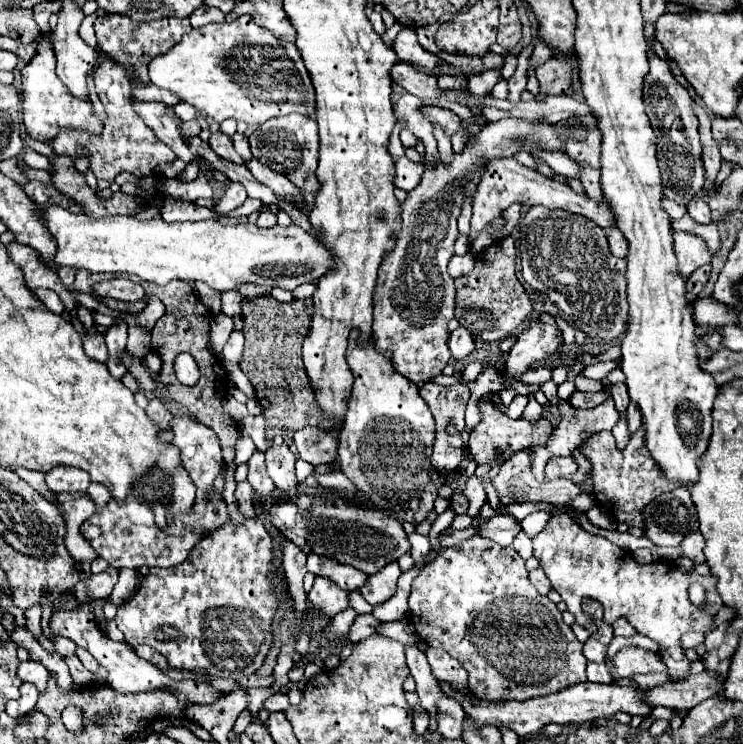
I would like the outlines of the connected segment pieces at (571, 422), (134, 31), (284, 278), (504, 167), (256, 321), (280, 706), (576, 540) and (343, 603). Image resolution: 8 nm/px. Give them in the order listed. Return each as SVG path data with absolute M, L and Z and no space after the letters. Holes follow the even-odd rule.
M607 399L603 405L595 409L573 409L569 403L559 403L559 411L563 415L561 423L555 429L555 435L545 447L533 447L533 473L539 481L543 479L545 463L553 455L571 455L571 451L591 433L613 429L619 421L619 411L613 405L613 399Z
M115 13L99 15L95 19L93 27L95 27L95 35L97 35L97 47L109 59L113 59L115 63L125 67L131 87L149 85L147 65L151 63L151 59L173 49L173 45L177 45L181 41L181 37L191 31L187 17L185 19L157 19L157 21L139 23L139 21L131 21L131 17L123 17L123 15L115 15Z
M57 205L43 209L41 215L57 239L57 255L53 259L57 267L71 265L91 273L131 273L143 281L161 285L181 279L203 281L221 293L245 283L295 291L299 285L313 283L323 277L323 273L329 273L333 265L331 251L323 249L323 243L315 235L305 233L297 225L261 229L253 223L223 225L217 219L167 223L161 217L139 221L131 215L93 219L85 213L75 215Z
M499 159L499 161L491 161L485 167L483 179L479 181L477 193L473 195L473 217L471 217L471 233L469 233L469 251L473 253L473 241L479 237L479 233L487 227L487 223L501 215L511 203L525 203L525 205L543 205L547 209L565 209L577 215L583 215L591 221L595 221L599 227L603 229L611 229L613 227L613 213L611 213L611 205L607 205L607 201L593 201L589 195L579 195L575 193L569 185L559 183L555 179L547 179L541 173L521 165L517 159Z
M271 295L249 297L243 301L245 317L245 355L241 355L239 367L255 387L257 401L263 407L267 421L267 437L291 437L305 425L323 425L323 413L315 405L315 391L307 381L301 343L311 323L313 299L293 299L291 303L279 303Z
M275 693L275 695L271 695L271 697L263 703L263 707L259 709L259 719L265 721L263 711L265 711L265 713L273 713L273 711L285 711L287 707L289 707L289 697L287 697L285 693Z
M551 515L551 521L547 523L547 527L533 539L533 549L535 549L533 555L539 559L539 567L543 569L543 573L551 581L553 589L567 603L567 609L577 617L577 623L581 627L585 627L589 633L595 633L595 629L597 629L595 621L581 607L583 599L595 599L603 607L603 623L611 625L615 619L625 617L641 635L647 635L649 639L659 643L657 655L663 659L663 663L667 665L667 671L669 671L669 675L673 679L689 677L691 661L683 653L681 635L687 633L687 631L703 631L703 633L707 633L707 631L713 629L713 619L715 619L717 611L723 607L723 601L719 601L719 593L715 589L715 577L711 577L711 575L703 577L703 575L699 575L695 571L693 573L683 573L683 571L679 571L675 567L675 563L669 563L669 561L653 561L649 565L639 565L633 559L631 553L623 551L621 547L617 547L615 543L607 541L605 537L591 535L591 533L583 531L567 515ZM691 583L701 583L707 589L707 607L705 609L697 609L695 605L689 603L687 589L689 589Z
M315 577L315 585L307 597L315 607L319 607L329 617L349 607L349 591L339 589L333 581L323 577Z

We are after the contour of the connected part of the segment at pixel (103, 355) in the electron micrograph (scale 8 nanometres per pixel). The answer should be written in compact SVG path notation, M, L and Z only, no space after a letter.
M89 333L83 337L83 349L89 357L93 357L95 361L105 363L109 353L107 353L107 345L105 345L105 337L101 333Z

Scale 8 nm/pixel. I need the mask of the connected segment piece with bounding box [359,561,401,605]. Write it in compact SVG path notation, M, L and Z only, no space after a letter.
M395 561L391 565L385 565L379 573L369 575L365 585L359 589L363 599L371 605L385 603L389 597L395 595L395 585L397 585L399 575L401 575L401 569Z

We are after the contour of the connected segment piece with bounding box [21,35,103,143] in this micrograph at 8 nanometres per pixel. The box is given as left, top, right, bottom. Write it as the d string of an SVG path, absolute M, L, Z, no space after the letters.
M41 35L37 39L37 53L35 57L21 69L23 77L23 123L27 133L43 143L51 143L53 137L63 127L71 129L87 129L91 133L101 133L103 123L93 111L91 101L79 101L57 77L55 73L55 51L51 49L51 41Z

